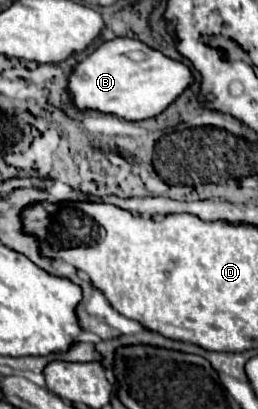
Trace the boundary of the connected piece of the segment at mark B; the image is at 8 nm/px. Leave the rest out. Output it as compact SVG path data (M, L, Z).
M134 38L102 42L92 54L74 66L68 76L68 94L76 110L96 110L124 120L144 120L160 114L192 82L190 68L170 60Z

